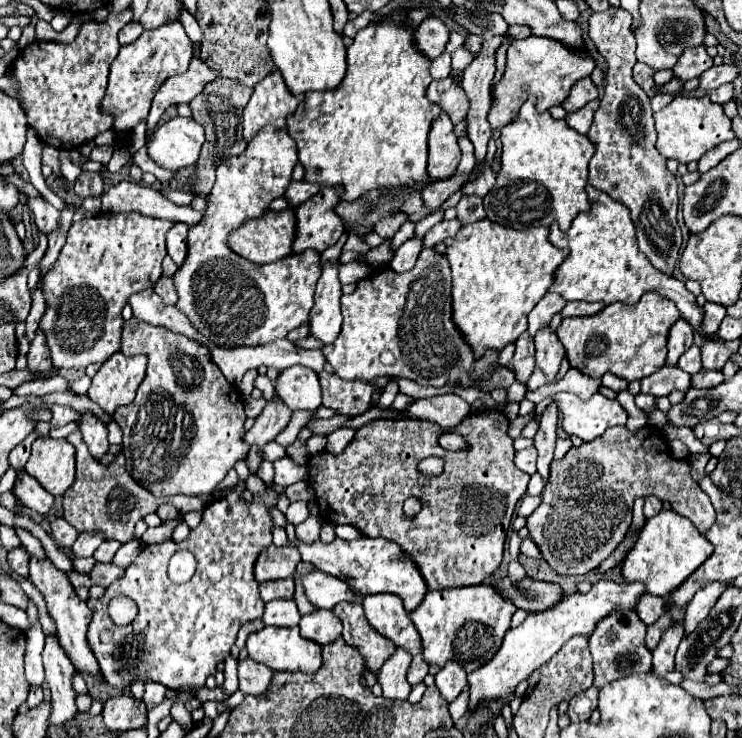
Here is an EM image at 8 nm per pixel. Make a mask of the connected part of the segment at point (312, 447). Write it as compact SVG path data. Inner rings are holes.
M313 435L313 437L307 441L307 449L309 449L311 455L321 453L321 451L325 449L325 445L327 445L327 437L323 437L323 435Z

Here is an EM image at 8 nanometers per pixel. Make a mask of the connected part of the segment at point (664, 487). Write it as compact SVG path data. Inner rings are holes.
M645 425L645 427L639 429L637 433L631 433L625 426L610 427L599 439L589 441L589 443L583 443L581 447L571 447L563 459L557 459L557 461L551 463L551 477L549 477L549 481L547 481L543 493L541 493L543 501L541 501L541 505L527 517L527 529L529 529L529 533L531 533L531 539L539 545L543 559L545 559L557 573L561 573L561 575L585 575L585 573L597 569L597 567L615 551L615 547L623 541L623 537L625 537L625 533L627 533L627 529L629 529L629 525L631 525L631 517L633 517L633 511L631 511L631 509L633 509L633 501L635 501L637 497L655 495L655 497L659 497L661 501L667 501L667 503L671 505L671 509L673 509L675 513L679 513L681 517L687 517L687 519L697 527L699 533L705 533L705 531L715 523L715 513L713 513L711 499L699 489L697 481L691 479L691 465L689 465L689 461L671 457L669 451L667 451L667 443L661 439L661 435L663 435L663 433L661 433L657 427L653 427L653 425Z

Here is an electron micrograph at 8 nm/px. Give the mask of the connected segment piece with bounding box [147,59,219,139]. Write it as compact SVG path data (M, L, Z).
M191 59L191 65L183 75L173 75L171 79L167 79L153 97L151 111L147 117L147 139L169 105L189 103L195 95L205 89L205 85L213 83L215 79L219 79L219 73L207 67L201 59Z

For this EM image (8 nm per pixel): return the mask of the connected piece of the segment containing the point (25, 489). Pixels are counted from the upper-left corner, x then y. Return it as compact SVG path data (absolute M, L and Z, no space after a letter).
M25 471L15 481L15 489L13 491L23 501L25 507L29 507L31 511L37 511L39 515L47 515L51 511L51 507L53 507L51 494L43 487L39 487L39 483L35 483L35 479L31 479Z

